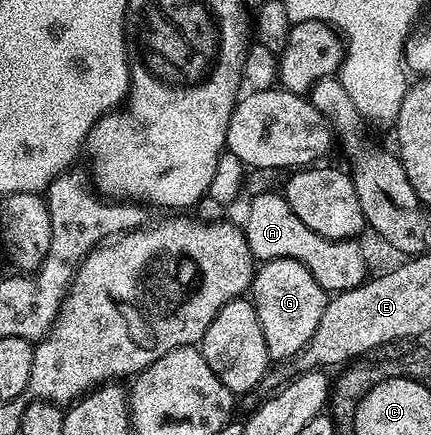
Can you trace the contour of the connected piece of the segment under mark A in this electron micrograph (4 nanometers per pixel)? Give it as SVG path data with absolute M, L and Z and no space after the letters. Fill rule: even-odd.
M281 193L256 194L249 201L244 229L248 248L259 263L281 258L300 260L300 264L304 264L308 272L316 276L316 284L320 284L327 292L351 290L367 281L368 269L364 252L357 241L341 242L312 232L312 228L308 228L308 224L304 224L304 220L292 212L288 200Z

